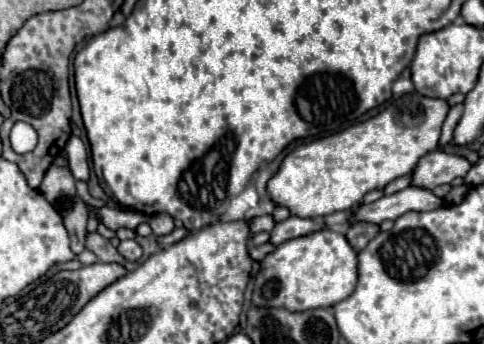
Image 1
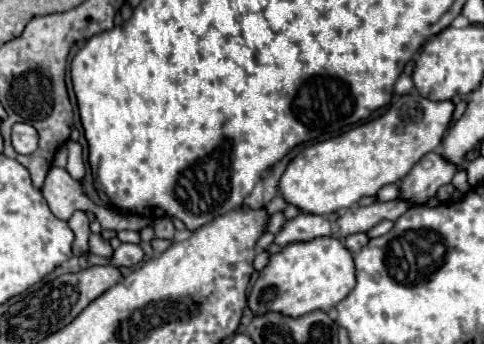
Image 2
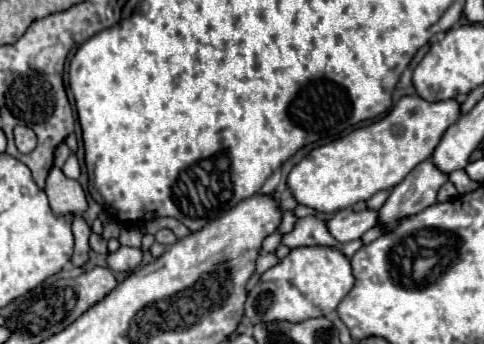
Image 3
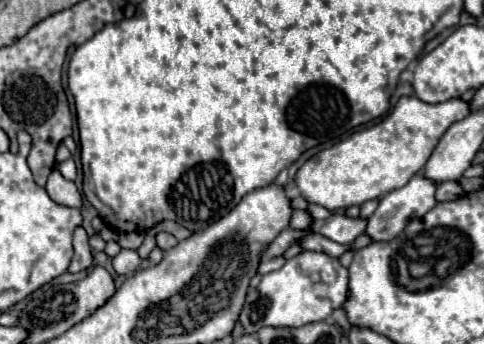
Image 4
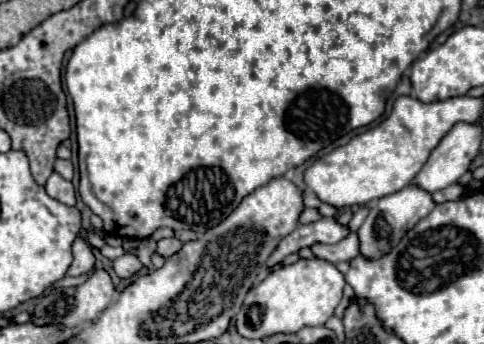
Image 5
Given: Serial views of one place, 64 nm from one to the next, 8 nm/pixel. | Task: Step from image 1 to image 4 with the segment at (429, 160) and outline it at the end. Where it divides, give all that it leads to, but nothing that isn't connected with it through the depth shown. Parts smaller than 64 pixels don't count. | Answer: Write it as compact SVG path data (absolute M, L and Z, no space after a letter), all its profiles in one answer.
M416 172L408 180L408 184L388 192L380 200L376 212L368 218L366 234L370 234L372 240L378 242L396 238L408 218L424 216L436 206L436 188L438 184L432 184L432 180L424 176L424 172Z

